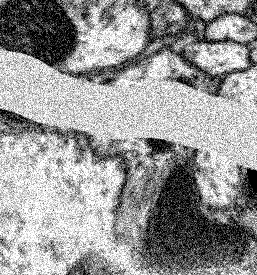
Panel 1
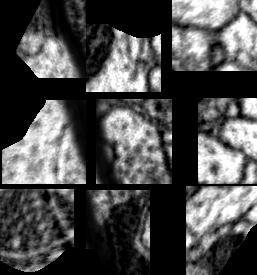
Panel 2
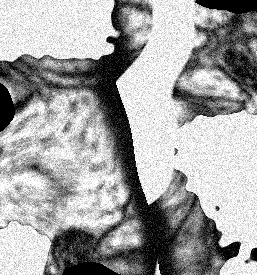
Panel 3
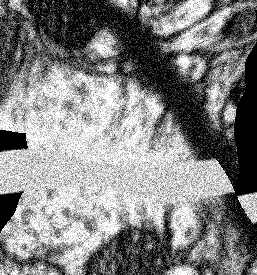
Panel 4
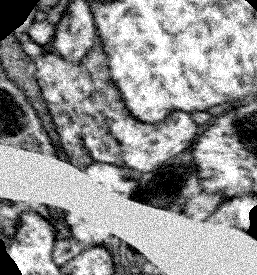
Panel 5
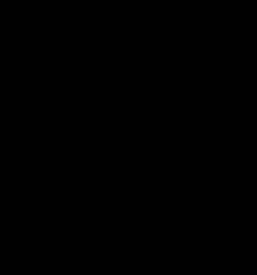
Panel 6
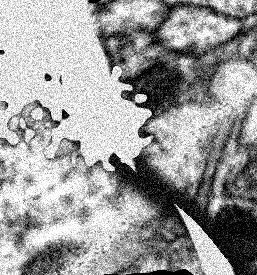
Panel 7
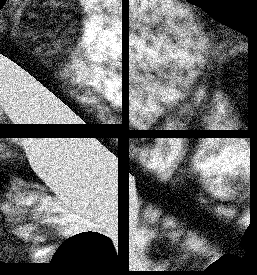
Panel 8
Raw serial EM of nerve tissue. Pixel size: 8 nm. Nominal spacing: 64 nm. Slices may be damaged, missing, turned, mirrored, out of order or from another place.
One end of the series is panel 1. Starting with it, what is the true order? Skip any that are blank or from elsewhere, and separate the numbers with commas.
1, 4, 2, 8, 5, 7, 3

